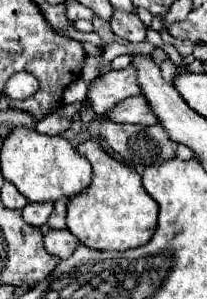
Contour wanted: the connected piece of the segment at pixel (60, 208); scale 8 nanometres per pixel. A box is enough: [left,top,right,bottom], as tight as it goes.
[47,199,67,229]

